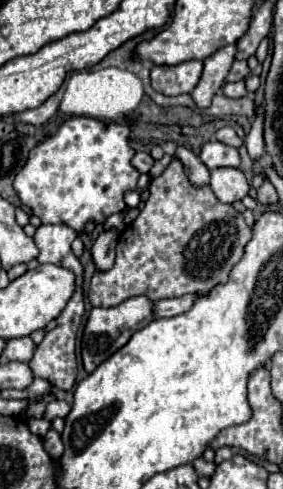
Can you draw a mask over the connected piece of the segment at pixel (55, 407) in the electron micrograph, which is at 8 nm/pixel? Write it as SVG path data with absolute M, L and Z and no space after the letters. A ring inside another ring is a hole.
M50 400L50 402L46 404L46 410L44 410L42 416L44 416L46 420L52 420L52 418L56 418L56 416L66 418L68 412L70 412L70 404L66 404L64 400Z

